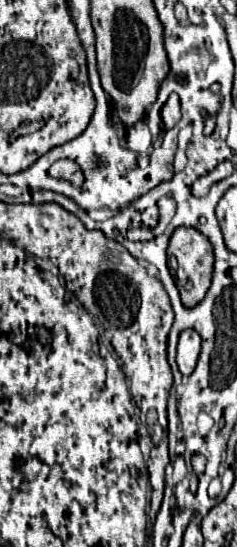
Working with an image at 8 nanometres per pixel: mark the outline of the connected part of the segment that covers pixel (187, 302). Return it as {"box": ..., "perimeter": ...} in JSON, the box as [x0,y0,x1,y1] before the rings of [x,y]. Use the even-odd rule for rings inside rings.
{"box":[167,226,214,308],"perimeter":[[[182,226],[174,230],[167,254],[174,256],[178,262],[178,268],[172,268],[172,274],[180,288],[182,304],[186,308],[194,308],[206,296],[212,282],[214,268],[212,244],[196,228]],[[186,282],[192,284],[190,290],[184,290]]]}

